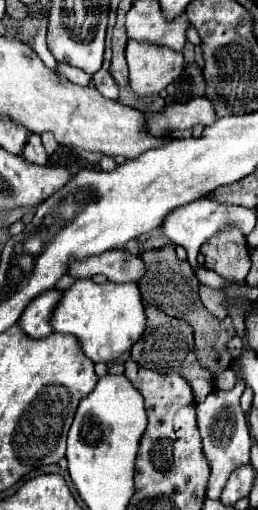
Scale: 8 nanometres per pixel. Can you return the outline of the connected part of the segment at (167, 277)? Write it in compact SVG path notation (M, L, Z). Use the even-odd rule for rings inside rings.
M165 245L157 251L145 251L141 253L141 259L145 261L145 277L139 281L141 297L147 305L153 305L161 309L163 313L169 313L171 317L181 317L185 319L195 333L195 355L203 363L203 367L211 373L211 381L215 385L215 379L223 369L229 369L233 363L233 355L227 349L227 343L235 337L235 329L229 317L225 321L217 321L201 303L197 287L199 281L195 277L193 267L189 261L179 261L175 255L173 245Z

